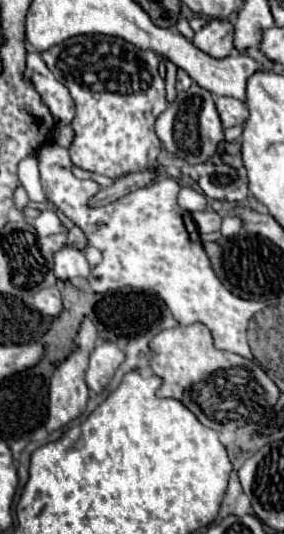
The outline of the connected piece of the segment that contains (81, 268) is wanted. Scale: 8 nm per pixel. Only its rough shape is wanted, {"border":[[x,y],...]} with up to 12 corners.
{"border":[[66,246],[56,252],[54,274],[60,280],[88,276],[84,254]]}

